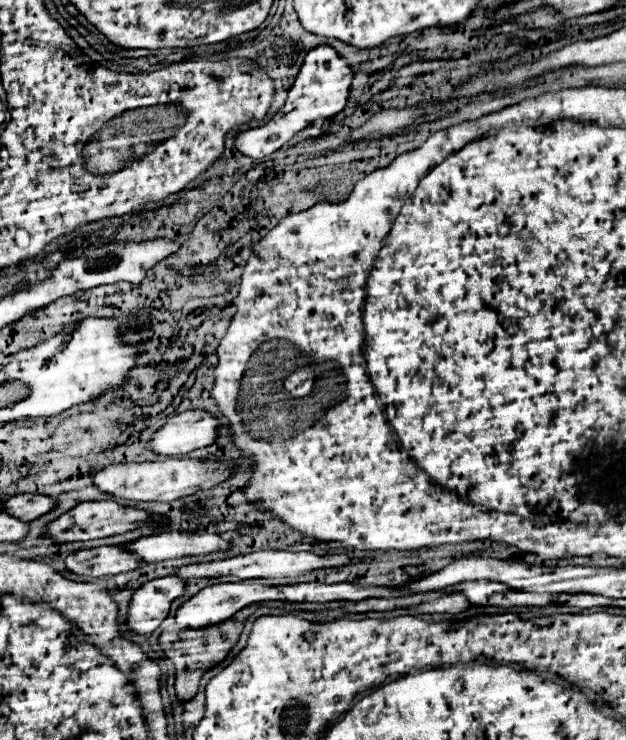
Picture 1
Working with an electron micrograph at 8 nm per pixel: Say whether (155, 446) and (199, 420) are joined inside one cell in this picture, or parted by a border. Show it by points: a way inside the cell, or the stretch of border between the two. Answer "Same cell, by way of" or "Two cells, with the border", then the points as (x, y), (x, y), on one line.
Same cell, by way of (179, 439)

